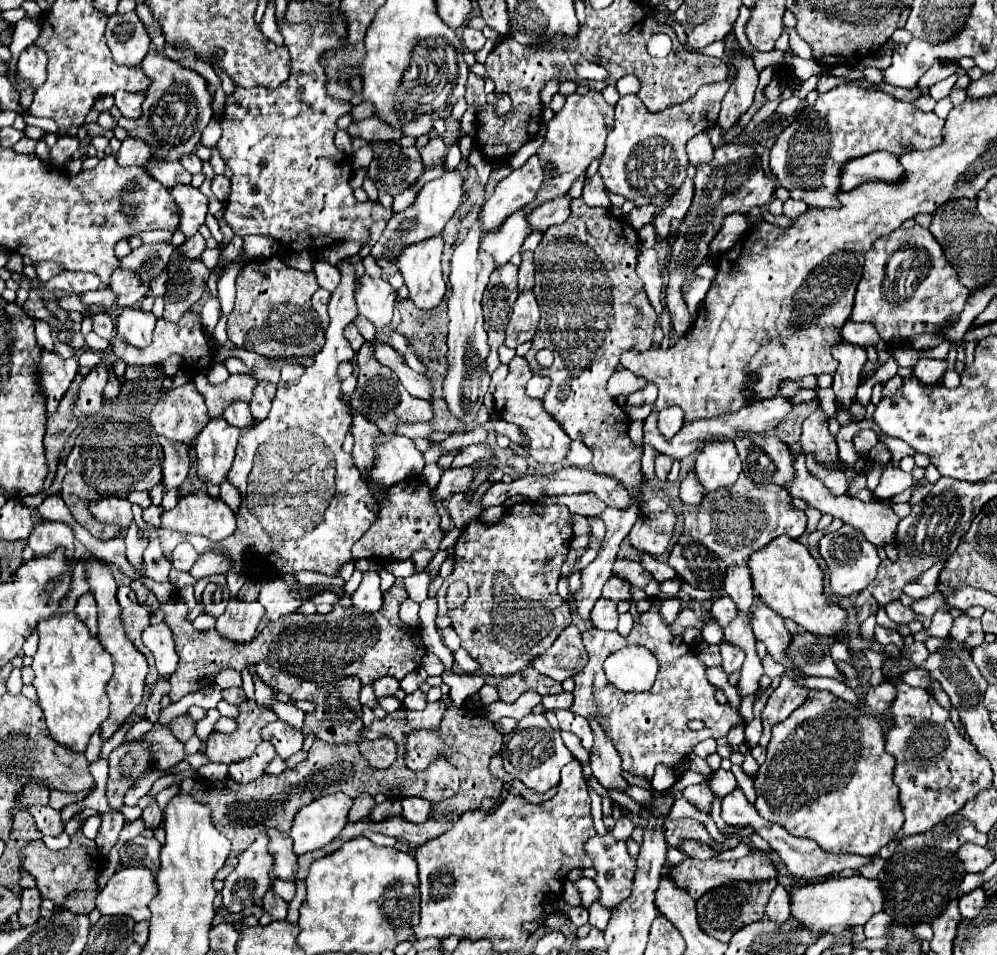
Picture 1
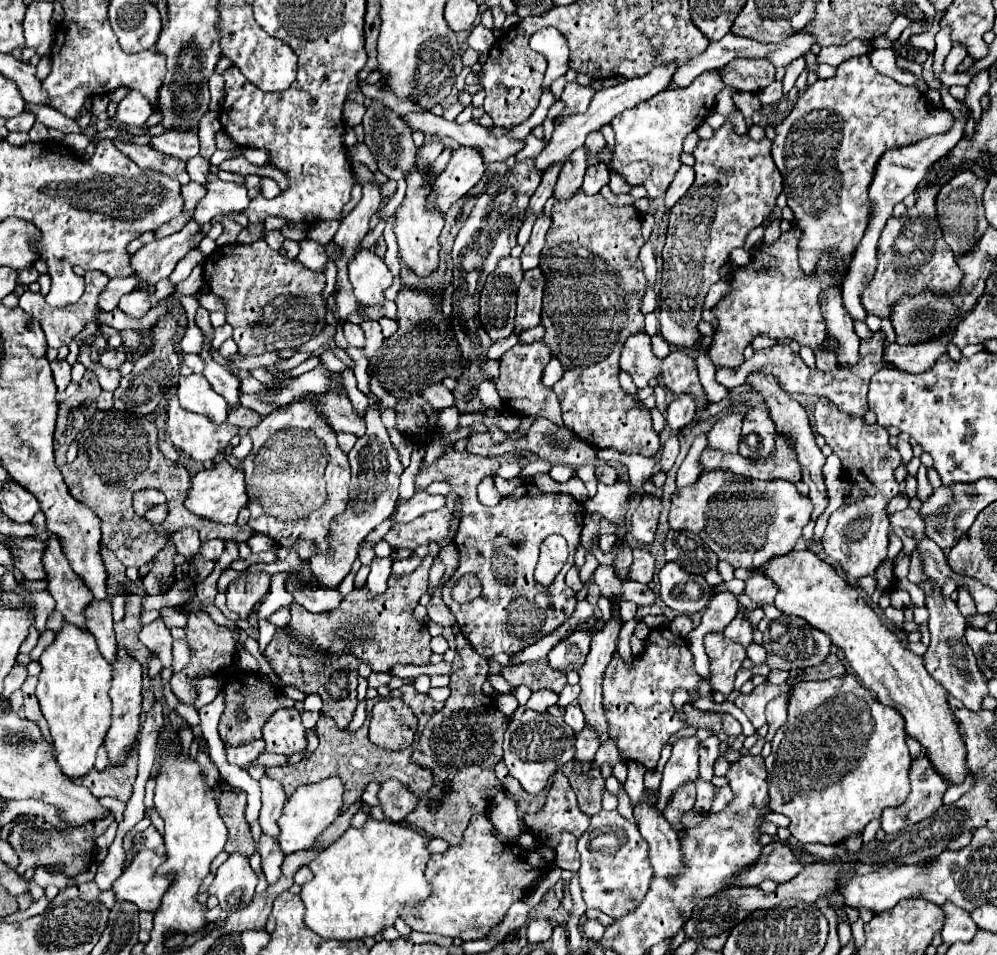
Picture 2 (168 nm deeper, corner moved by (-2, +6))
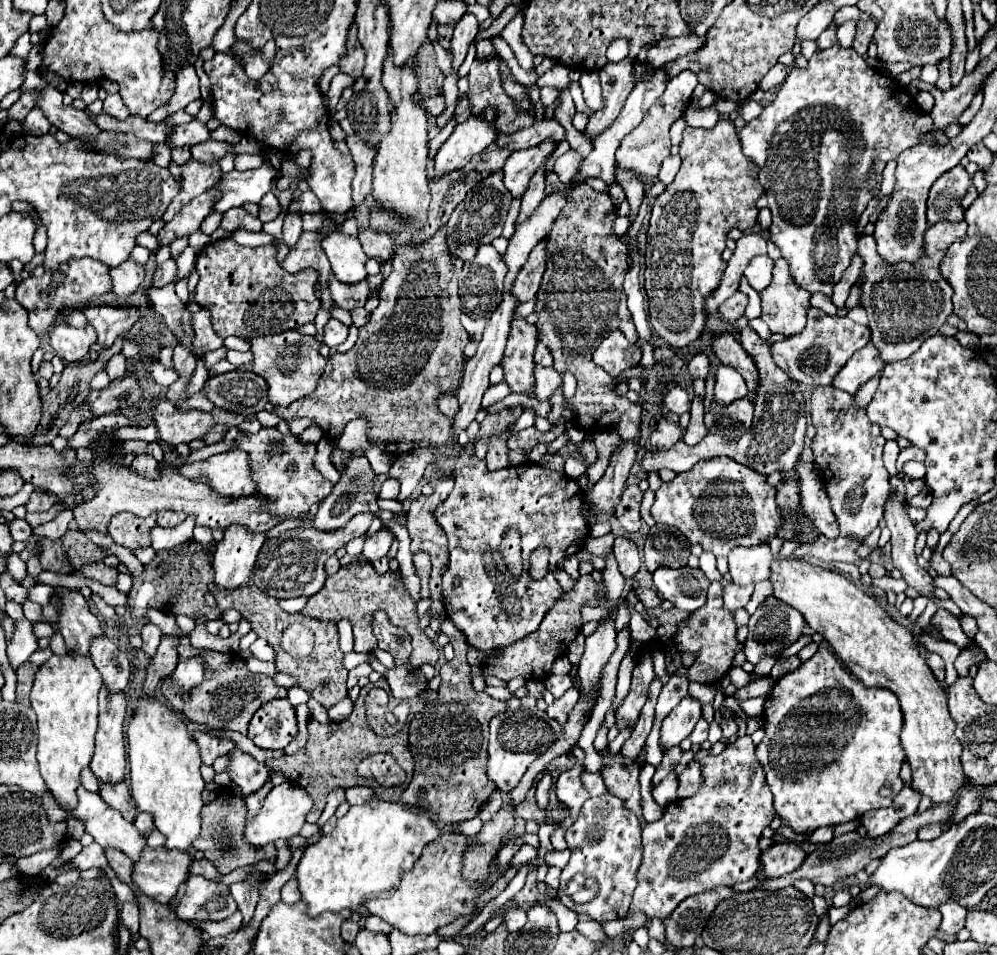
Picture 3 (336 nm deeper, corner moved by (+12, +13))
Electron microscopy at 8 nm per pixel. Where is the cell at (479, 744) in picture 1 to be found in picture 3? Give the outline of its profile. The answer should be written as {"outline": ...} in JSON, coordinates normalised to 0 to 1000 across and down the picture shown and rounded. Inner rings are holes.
{"outline":[[[446,648],[442,652],[442,661],[452,667],[456,688],[440,701],[440,707],[444,713],[438,724],[438,732],[434,736],[428,736],[414,751],[410,759],[410,784],[416,793],[416,809],[414,809],[412,820],[406,824],[402,832],[402,841],[410,845],[428,845],[438,853],[442,862],[460,862],[466,858],[474,858],[482,849],[482,843],[488,839],[488,835],[498,826],[486,807],[488,805],[488,772],[490,772],[490,755],[498,747],[505,747],[509,740],[507,740],[507,734],[494,732],[486,726],[478,726],[472,719],[472,707],[470,707],[472,698],[466,690],[468,671],[466,671],[466,665],[458,661],[454,650]]]}

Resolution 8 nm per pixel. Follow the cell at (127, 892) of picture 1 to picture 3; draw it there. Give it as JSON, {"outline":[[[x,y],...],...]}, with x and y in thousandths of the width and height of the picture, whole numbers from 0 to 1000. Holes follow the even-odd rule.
{"outline":[[[145,887],[133,910],[133,925],[151,941],[172,946],[180,927],[190,918],[194,899],[178,889]]]}

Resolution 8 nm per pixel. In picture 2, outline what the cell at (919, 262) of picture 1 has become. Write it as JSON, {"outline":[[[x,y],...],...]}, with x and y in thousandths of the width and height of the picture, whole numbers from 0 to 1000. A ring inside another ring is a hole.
{"outline":[[[950,178],[942,186],[942,193],[932,193],[928,197],[922,195],[918,218],[912,218],[904,228],[894,226],[890,230],[880,258],[880,283],[864,306],[864,316],[870,329],[892,333],[900,314],[904,314],[906,310],[920,310],[928,304],[936,306],[942,312],[954,312],[962,308],[966,283],[962,281],[954,260],[950,260],[938,226],[938,205],[944,193],[948,193],[956,182],[958,180]]]}

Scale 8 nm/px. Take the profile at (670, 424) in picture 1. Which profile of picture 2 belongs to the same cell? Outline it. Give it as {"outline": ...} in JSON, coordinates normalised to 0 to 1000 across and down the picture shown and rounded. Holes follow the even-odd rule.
{"outline":[[[681,415],[671,423],[667,431],[667,444],[679,454],[689,442],[695,440],[697,431],[699,431],[699,421],[693,415]]]}

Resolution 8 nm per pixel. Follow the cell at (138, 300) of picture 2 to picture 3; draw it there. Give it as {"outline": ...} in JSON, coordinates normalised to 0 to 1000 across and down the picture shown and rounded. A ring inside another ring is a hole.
{"outline":[[[131,269],[117,277],[117,282],[111,282],[111,292],[113,292],[113,307],[117,311],[127,311],[135,307],[135,303],[143,296],[145,282],[143,277],[135,275]]]}

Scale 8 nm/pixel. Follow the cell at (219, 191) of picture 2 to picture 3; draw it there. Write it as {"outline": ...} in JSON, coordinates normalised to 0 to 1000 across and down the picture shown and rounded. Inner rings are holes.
{"outline":[[[270,171],[252,179],[232,179],[222,185],[218,192],[224,206],[218,210],[216,221],[226,223],[232,217],[244,217],[246,213],[260,213],[266,202],[274,198],[276,187],[282,185],[282,179]]]}

